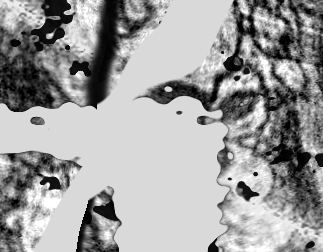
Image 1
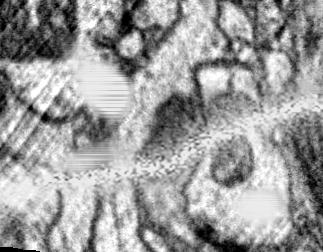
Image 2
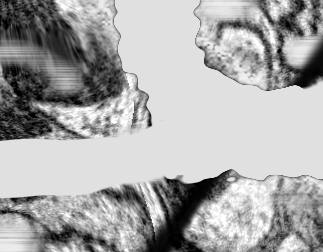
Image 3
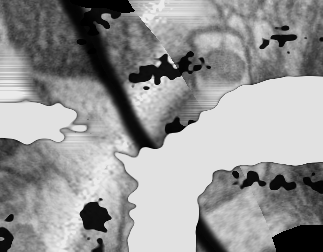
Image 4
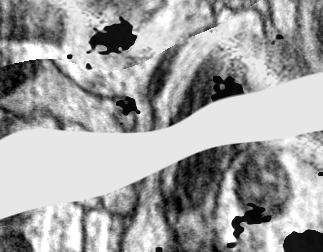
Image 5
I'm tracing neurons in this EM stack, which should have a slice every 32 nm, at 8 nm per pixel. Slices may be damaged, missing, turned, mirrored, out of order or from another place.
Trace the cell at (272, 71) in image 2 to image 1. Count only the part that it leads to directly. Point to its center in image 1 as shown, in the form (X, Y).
(291, 75)

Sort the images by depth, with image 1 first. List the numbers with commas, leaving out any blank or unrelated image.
1, 3, 5, 4, 2

